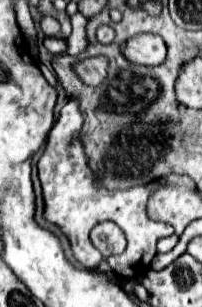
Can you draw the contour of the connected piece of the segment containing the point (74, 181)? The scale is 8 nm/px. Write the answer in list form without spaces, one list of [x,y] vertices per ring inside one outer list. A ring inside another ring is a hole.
[[[69,99],[61,109],[61,117],[51,129],[49,143],[37,163],[39,179],[43,187],[43,199],[45,199],[45,219],[61,227],[61,231],[71,241],[75,259],[83,267],[95,269],[101,261],[113,261],[111,263],[113,271],[119,277],[135,279],[143,275],[143,271],[149,271],[151,259],[157,253],[155,243],[161,237],[167,237],[173,233],[173,227],[169,223],[153,221],[147,215],[147,201],[159,189],[159,183],[153,181],[153,183],[131,187],[125,191],[109,191],[87,163],[85,147],[81,141],[81,129],[83,129],[83,113],[79,109],[79,101]],[[101,221],[113,221],[123,229],[127,237],[127,249],[121,255],[107,259],[107,257],[101,257],[99,249],[93,247],[89,239],[89,231]]]

